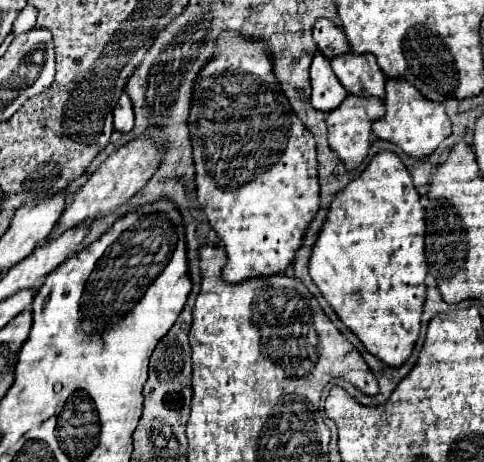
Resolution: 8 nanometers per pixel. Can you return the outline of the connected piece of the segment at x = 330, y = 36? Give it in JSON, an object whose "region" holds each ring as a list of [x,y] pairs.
{"region":[[[320,19],[314,25],[314,41],[326,59],[334,59],[336,55],[344,55],[350,51],[344,31],[328,19]]]}

